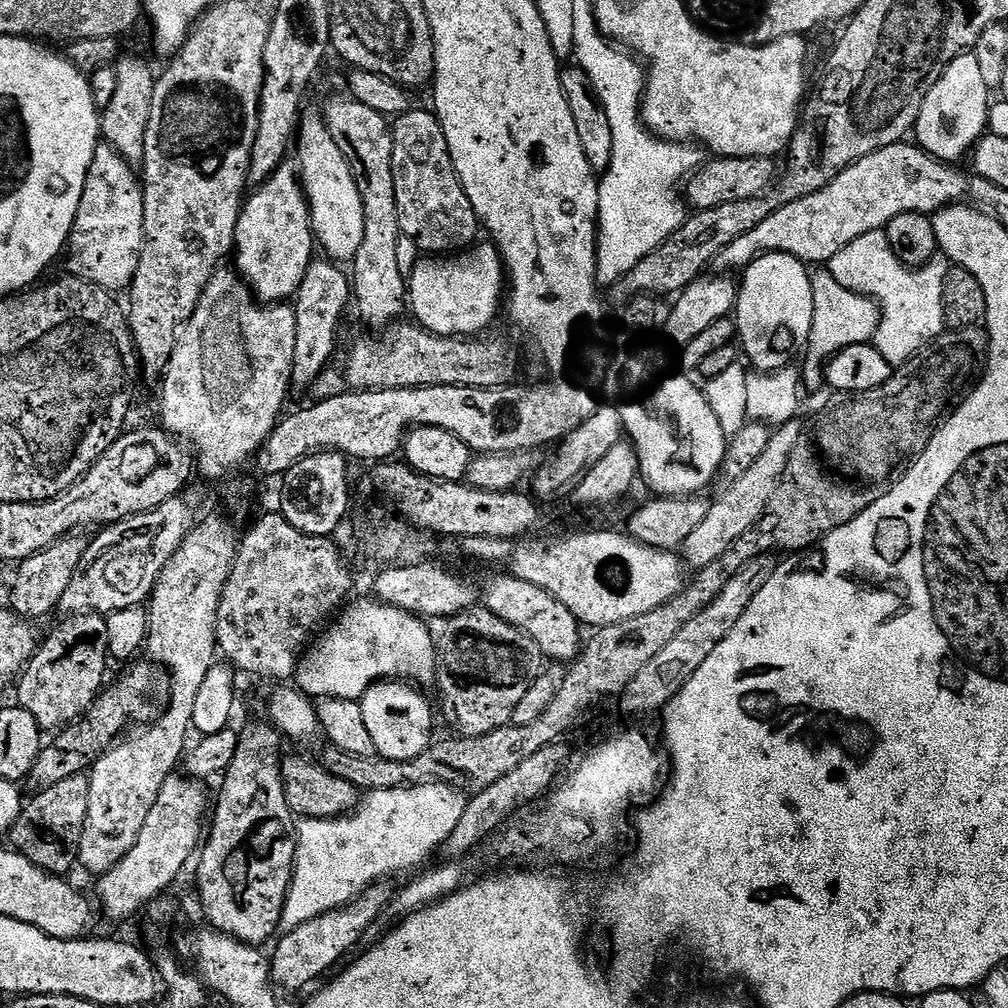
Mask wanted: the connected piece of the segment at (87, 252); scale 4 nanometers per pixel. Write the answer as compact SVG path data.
M101 143L94 154L94 162L90 166L88 177L84 183L84 193L78 206L78 214L74 218L72 232L68 235L66 245L67 271L80 280L88 280L110 293L120 294L123 288L124 291L131 289L143 249L144 186L141 177L138 175L137 169L125 161L112 148L111 144Z

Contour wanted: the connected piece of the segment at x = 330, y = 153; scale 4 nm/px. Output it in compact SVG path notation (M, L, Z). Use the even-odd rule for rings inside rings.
M319 115L303 121L298 129L298 148L300 144L300 164L298 175L304 185L304 195L308 198L308 210L312 213L312 230L317 245L325 248L327 259L333 262L351 262L358 254L358 246L362 246L362 230L364 215L362 214L362 194L358 194L358 186L342 150L338 150L338 142L330 138L330 130L322 127Z

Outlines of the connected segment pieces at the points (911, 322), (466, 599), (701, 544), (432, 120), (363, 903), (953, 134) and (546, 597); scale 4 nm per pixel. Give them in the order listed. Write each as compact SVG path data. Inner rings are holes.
M884 230L862 234L862 238L854 238L850 246L838 250L838 254L834 254L834 258L826 265L827 271L832 272L834 278L842 282L842 286L846 286L846 290L854 290L858 294L867 296L880 306L880 322L874 343L882 356L894 366L907 363L933 340L943 335L946 325L942 291L945 289L945 276L949 267L949 263L942 258L934 258L920 268L906 267L894 254L888 241L887 231Z
M432 563L414 564L412 566L390 566L376 580L373 592L384 604L392 605L412 615L431 620L456 616L460 612L475 607L480 600L478 584L468 582L464 577L452 574L448 570L436 568Z
M792 419L777 427L772 432L770 442L766 442L766 450L758 457L758 462L746 470L739 478L731 481L724 496L709 503L706 519L686 538L682 549L682 559L689 569L699 570L710 566L710 562L718 562L742 534L746 534L764 516L766 506L770 506L770 498L774 498L774 490L778 490L778 482L788 465L790 454L794 454L794 446L798 446L798 438L806 431L799 419Z
M413 110L399 113L392 124L392 137L394 138L394 198L398 198L398 222L400 223L401 236L410 238L410 242L414 242L414 246L424 254L459 254L473 247L478 240L476 235L482 232L480 217L477 216L470 198L466 198L466 190L454 170L454 162L450 158L450 146L446 146L444 126L437 118L435 111L419 112L419 110Z
M379 881L343 908L324 913L312 921L304 922L293 932L281 935L275 941L276 949L270 952L271 983L296 992L299 988L314 983L323 972L331 973L331 968L361 940L363 934L391 904L394 888L391 888L390 884L387 881Z
M964 52L934 82L926 102L916 119L914 140L925 152L945 162L960 162L964 155L975 146L988 124L988 96L990 90L982 78L978 58L972 52Z
M510 574L504 576L492 576L482 584L482 604L488 608L502 622L510 622L518 630L522 630L538 646L538 650L549 661L565 660L571 662L580 656L582 652L582 625L579 620L554 598L542 586L534 586L534 582L522 582L522 578L514 578Z

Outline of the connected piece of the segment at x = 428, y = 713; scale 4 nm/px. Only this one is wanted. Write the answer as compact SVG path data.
M381 682L373 684L366 690L366 694L360 697L359 704L363 721L366 722L366 728L370 732L370 737L373 738L376 752L379 755L391 760L409 760L418 754L422 754L428 749L428 745L433 743L432 708L424 701L424 696L420 692L423 691L417 690L404 682Z

